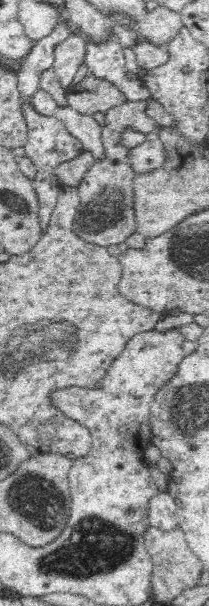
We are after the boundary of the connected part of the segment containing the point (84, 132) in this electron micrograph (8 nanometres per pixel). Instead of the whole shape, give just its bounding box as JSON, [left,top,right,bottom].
[54,105,105,160]

